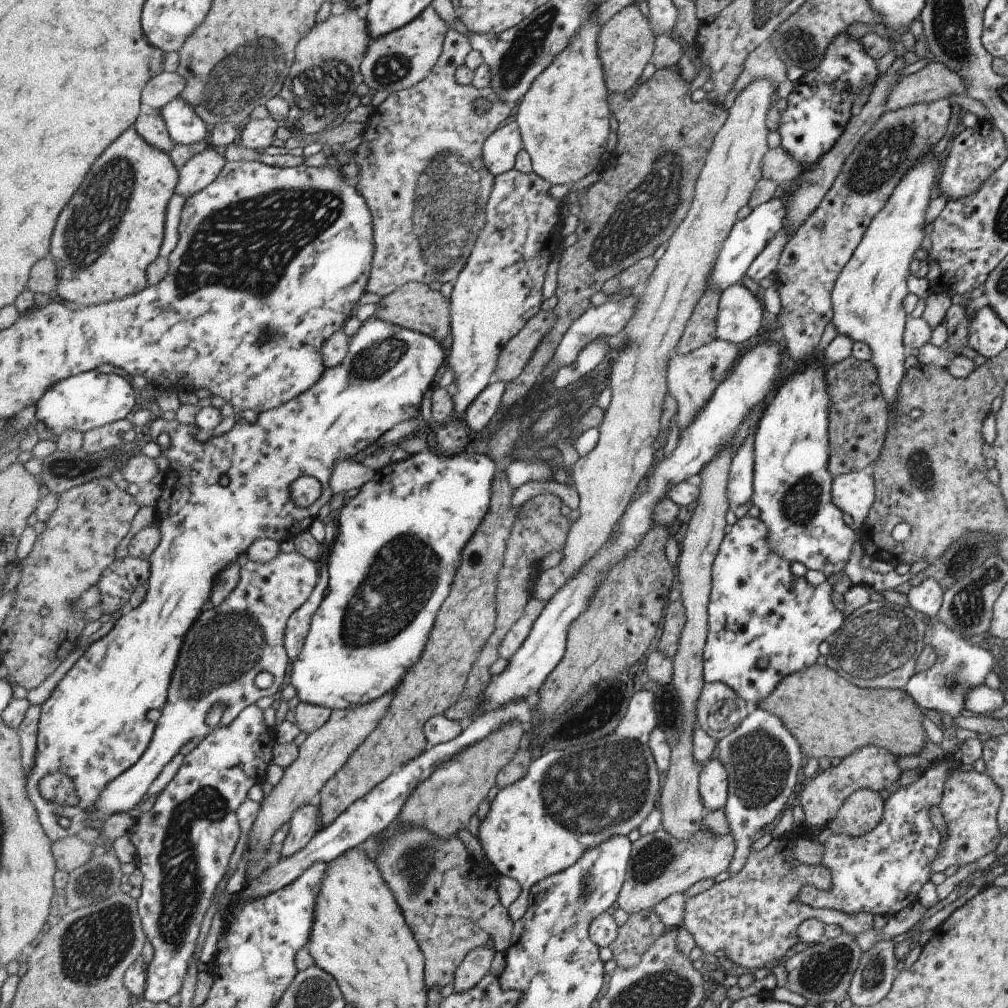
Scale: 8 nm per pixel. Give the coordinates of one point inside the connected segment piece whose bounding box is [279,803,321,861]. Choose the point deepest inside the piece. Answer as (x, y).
(304, 823)

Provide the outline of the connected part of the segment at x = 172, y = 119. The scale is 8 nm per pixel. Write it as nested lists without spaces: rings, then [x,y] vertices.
[[[175,97],[160,110],[160,114],[176,144],[195,144],[209,140],[209,124],[197,114],[187,99]]]

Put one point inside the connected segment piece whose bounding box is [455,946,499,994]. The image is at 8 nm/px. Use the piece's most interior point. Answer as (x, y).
(481, 962)

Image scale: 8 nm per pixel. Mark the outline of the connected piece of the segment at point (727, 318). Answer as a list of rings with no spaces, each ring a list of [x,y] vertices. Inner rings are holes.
[[[736,282],[723,289],[719,298],[716,316],[717,339],[741,344],[749,340],[761,326],[761,304],[759,300]]]

